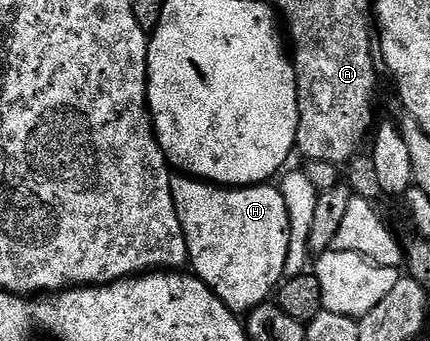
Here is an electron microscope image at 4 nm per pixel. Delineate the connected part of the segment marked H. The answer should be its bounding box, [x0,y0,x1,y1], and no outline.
[171,176,293,312]

